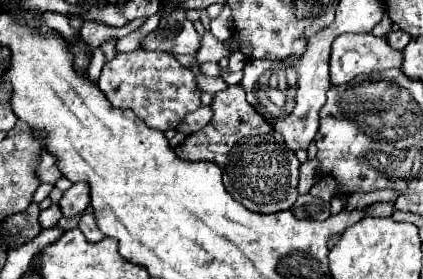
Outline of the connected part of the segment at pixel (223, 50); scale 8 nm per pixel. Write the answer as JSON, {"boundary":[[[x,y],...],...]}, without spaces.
{"boundary":[[[207,30],[203,34],[203,40],[201,40],[201,48],[197,52],[197,62],[219,62],[223,58],[229,58],[231,56],[231,50],[225,42],[217,40],[211,30]]]}

